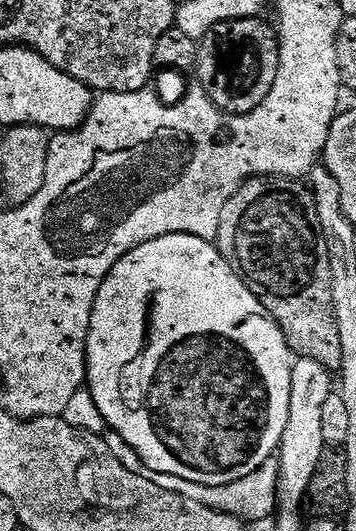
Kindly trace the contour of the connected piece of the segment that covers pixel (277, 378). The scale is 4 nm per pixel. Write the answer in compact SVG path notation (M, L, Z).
M166 234L162 238L154 238L154 242L142 242L127 252L102 282L88 331L86 387L94 402L98 402L98 410L102 410L105 425L111 431L122 434L150 470L158 470L158 474L175 474L178 478L186 478L186 482L198 482L202 486L226 486L226 482L238 482L238 478L254 474L254 470L258 470L258 466L262 466L262 462L279 449L286 430L286 418L290 418L293 363L294 353L288 347L282 330L272 321L262 302L258 302L258 298L254 298L252 291L246 287L244 277L230 267L226 258L222 258L215 243L190 234Z

